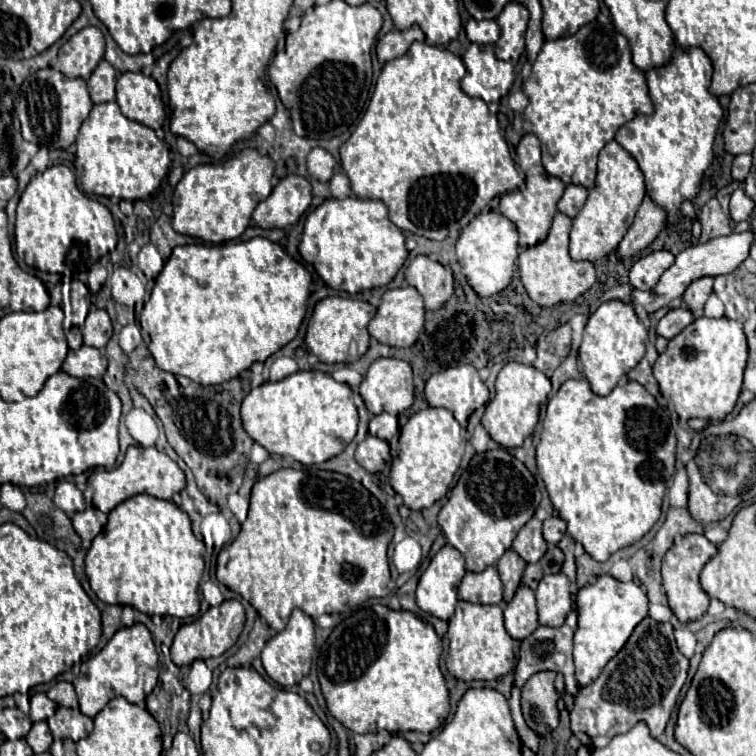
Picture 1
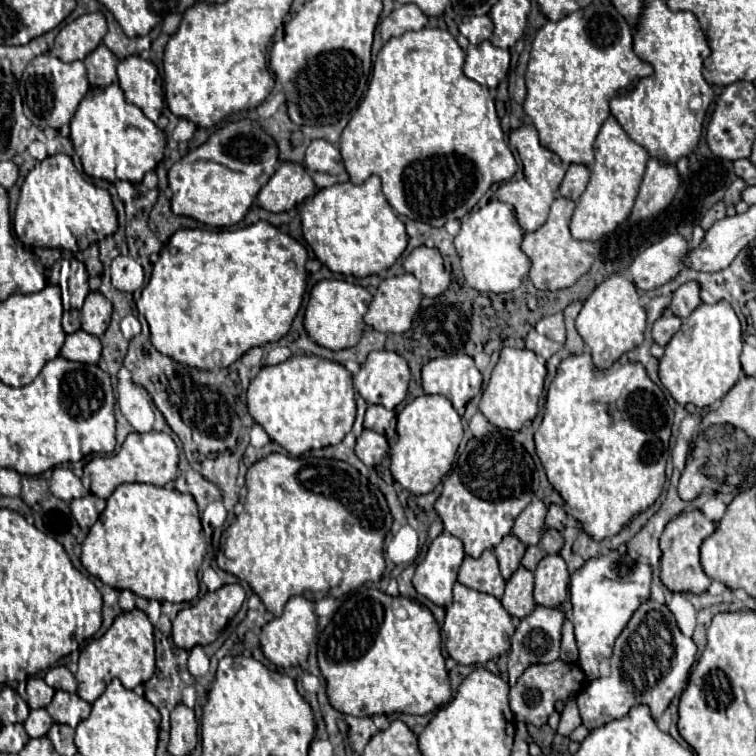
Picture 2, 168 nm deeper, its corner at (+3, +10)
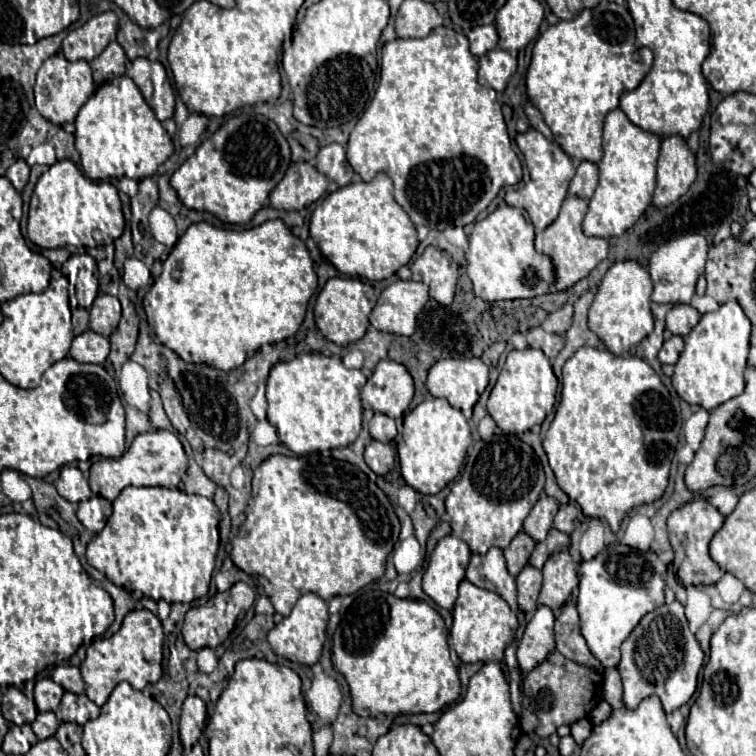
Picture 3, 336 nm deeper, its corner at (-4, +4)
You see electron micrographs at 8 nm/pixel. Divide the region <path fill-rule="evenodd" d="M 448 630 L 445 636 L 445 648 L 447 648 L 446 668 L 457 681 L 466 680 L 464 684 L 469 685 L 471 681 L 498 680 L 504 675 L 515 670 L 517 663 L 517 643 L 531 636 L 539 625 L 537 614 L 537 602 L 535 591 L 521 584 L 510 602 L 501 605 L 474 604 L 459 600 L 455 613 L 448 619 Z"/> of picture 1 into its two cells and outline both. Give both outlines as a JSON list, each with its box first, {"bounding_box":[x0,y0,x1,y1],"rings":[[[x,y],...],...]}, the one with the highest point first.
[{"bounding_box":[503,584,539,642],"rings":[[[521,584],[510,602],[503,606],[504,624],[515,642],[531,636],[539,625],[535,591]]]},{"bounding_box":[445,600,517,681],"rings":[[[459,600],[455,613],[448,619],[448,630],[445,636],[447,648],[446,668],[457,681],[498,680],[515,670],[517,663],[517,642],[508,635],[504,624],[501,605],[474,604]]]}]

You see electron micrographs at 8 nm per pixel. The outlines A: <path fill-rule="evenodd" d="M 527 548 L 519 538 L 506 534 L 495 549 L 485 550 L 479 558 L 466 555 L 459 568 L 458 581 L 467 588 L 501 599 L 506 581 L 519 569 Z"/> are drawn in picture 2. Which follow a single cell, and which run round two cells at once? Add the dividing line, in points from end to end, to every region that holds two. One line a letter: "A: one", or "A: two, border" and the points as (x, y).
A: two, border (492, 550), (500, 574), (506, 580)

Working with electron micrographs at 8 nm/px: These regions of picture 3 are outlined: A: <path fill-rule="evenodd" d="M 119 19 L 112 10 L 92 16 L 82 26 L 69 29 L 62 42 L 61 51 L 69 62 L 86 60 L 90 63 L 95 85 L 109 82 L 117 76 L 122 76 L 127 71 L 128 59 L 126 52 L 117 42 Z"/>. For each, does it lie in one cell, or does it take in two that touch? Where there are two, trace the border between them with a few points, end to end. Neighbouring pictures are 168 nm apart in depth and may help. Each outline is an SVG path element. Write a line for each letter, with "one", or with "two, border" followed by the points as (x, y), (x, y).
A: two, border (116, 41), (112, 40), (88, 62)

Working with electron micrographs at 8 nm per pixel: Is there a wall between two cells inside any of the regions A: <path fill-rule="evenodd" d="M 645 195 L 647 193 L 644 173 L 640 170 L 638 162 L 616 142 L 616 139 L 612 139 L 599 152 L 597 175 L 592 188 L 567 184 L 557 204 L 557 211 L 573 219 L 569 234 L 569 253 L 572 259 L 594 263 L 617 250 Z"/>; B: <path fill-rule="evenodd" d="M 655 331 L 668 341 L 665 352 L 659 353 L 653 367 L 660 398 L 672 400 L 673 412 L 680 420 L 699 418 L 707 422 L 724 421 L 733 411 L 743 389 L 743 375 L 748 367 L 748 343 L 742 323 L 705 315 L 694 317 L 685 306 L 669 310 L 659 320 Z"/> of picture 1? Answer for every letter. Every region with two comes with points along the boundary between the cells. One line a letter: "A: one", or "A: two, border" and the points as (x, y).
A: two, border (589, 189), (583, 206), (572, 218)
B: two, border (695, 317), (682, 329), (668, 341)

